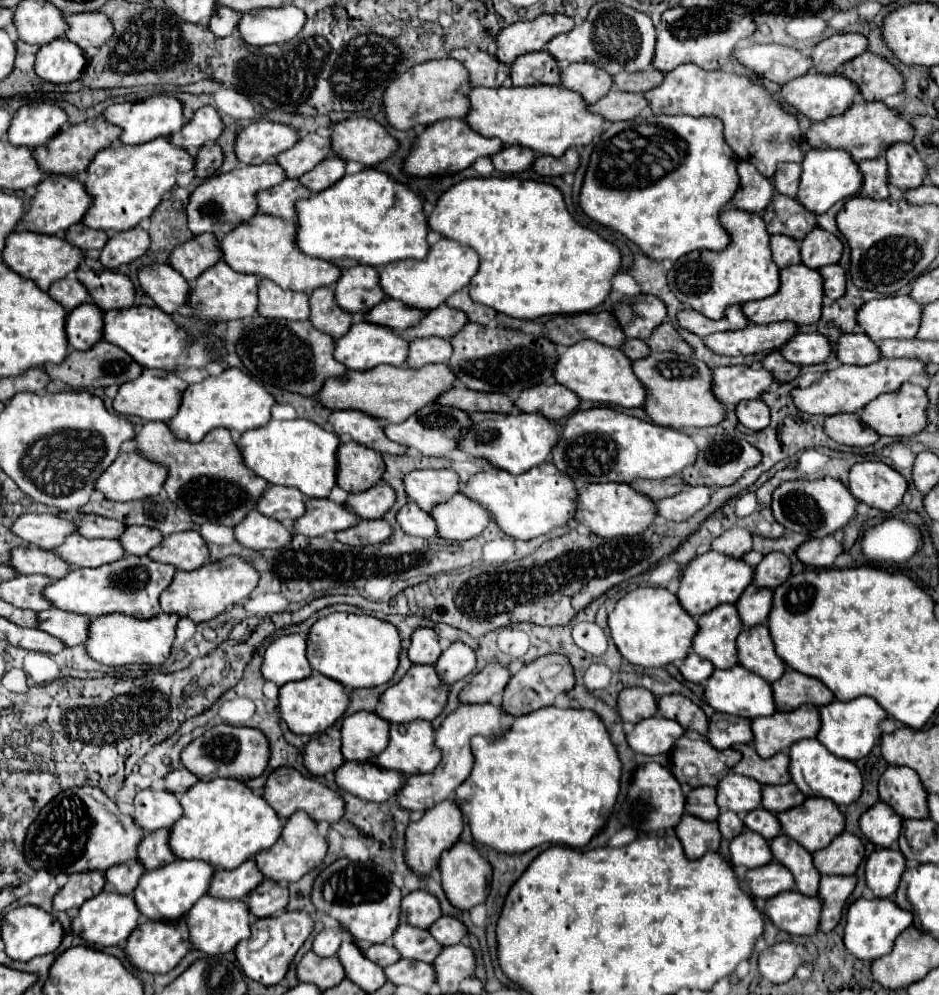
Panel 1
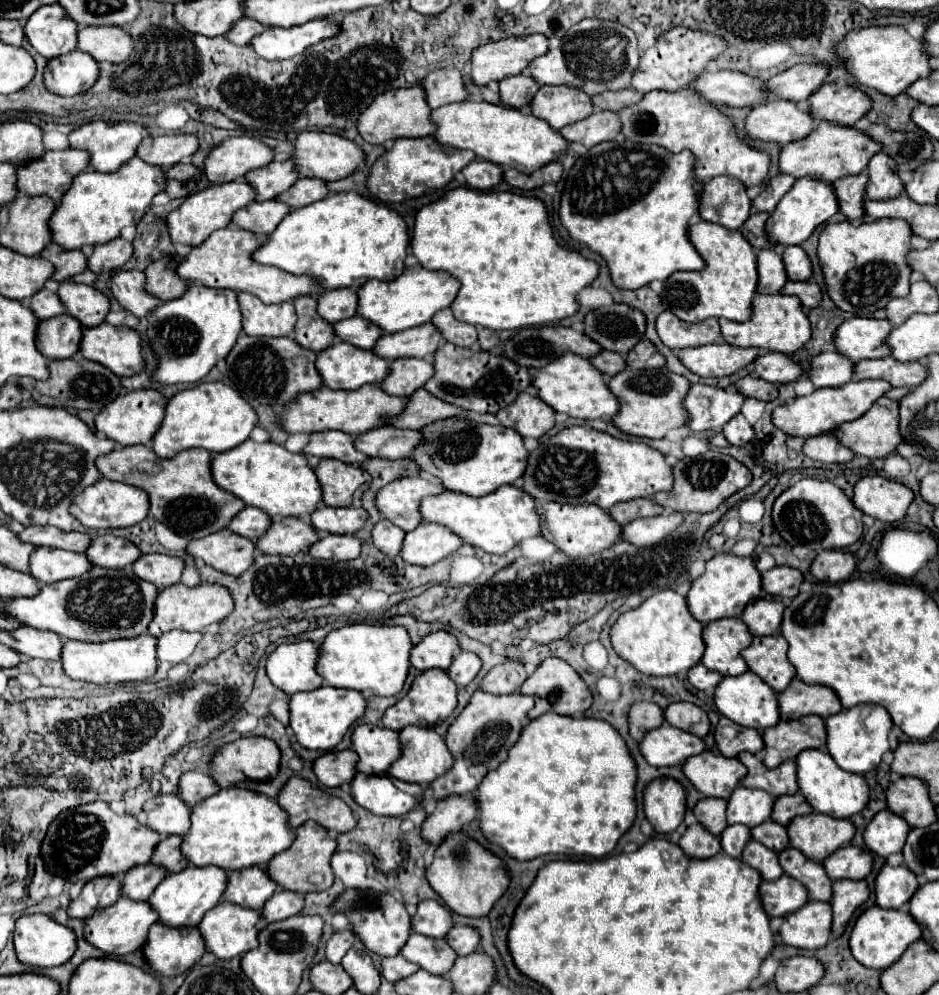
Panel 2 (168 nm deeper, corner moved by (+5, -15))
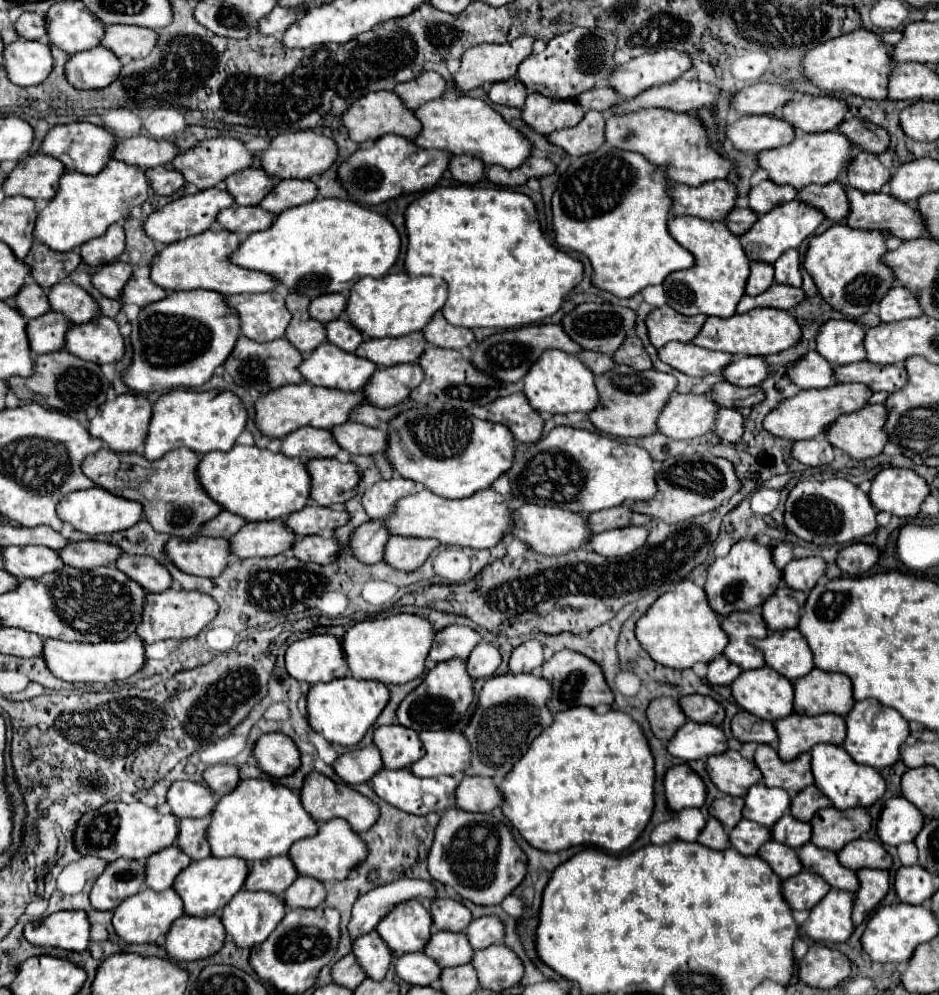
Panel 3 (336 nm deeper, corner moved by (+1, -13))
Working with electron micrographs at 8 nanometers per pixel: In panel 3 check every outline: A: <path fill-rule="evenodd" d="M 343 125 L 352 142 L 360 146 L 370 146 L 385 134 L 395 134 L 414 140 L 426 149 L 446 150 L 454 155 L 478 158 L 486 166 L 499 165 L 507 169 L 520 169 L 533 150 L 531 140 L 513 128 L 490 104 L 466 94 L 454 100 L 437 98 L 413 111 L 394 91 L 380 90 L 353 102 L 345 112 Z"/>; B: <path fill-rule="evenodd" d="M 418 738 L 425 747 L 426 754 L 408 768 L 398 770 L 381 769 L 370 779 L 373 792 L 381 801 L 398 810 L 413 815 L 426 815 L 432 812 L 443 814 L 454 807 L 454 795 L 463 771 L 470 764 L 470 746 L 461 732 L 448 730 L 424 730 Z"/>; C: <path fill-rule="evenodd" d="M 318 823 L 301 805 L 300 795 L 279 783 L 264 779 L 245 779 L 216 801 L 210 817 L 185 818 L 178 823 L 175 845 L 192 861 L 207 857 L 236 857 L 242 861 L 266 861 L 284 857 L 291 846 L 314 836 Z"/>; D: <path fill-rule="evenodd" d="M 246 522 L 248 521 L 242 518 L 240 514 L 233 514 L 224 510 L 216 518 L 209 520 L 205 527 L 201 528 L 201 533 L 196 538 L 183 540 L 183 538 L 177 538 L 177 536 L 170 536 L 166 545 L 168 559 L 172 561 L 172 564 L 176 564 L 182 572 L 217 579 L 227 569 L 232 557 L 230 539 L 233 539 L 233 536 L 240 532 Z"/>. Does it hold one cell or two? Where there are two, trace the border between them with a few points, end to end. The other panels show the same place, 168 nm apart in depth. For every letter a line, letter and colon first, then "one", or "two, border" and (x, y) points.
A: two, border (414, 111), (414, 115), (422, 126), (414, 139)
B: two, border (408, 768), (414, 775), (421, 777), (448, 774), (458, 780)
C: two, border (210, 817), (205, 827), (205, 840), (209, 846), (210, 854)
D: two, border (200, 535), (219, 536), (229, 539)

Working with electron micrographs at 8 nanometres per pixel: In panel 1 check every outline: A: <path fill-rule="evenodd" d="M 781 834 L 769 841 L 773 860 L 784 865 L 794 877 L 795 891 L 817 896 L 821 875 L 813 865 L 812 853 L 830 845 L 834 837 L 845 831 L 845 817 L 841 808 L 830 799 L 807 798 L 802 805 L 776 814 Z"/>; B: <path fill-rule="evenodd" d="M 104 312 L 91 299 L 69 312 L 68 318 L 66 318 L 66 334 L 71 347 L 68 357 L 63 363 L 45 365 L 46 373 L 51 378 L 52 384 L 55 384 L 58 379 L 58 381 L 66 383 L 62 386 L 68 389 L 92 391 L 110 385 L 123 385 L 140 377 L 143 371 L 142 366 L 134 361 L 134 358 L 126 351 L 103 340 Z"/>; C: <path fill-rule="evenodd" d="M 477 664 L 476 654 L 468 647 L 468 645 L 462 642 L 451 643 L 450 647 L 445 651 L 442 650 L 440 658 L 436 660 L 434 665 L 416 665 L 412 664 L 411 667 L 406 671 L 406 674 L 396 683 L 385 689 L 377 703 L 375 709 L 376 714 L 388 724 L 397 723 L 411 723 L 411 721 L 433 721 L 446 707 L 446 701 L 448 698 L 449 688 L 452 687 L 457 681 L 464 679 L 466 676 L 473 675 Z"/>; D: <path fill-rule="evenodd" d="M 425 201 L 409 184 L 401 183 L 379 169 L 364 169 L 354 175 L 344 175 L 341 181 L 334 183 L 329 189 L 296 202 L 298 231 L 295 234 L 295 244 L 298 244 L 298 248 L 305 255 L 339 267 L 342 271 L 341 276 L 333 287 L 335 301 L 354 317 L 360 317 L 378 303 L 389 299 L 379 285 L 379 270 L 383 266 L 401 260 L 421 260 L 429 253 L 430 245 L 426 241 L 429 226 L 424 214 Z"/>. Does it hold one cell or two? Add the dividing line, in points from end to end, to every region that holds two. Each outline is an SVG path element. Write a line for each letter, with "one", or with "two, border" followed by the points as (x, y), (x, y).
A: two, border (781, 834), (785, 834), (797, 841), (811, 854)
B: two, border (102, 340), (85, 350), (71, 349)
C: two, border (434, 665), (437, 677), (448, 688)
D: two, border (379, 269), (370, 264), (356, 264), (342, 271)

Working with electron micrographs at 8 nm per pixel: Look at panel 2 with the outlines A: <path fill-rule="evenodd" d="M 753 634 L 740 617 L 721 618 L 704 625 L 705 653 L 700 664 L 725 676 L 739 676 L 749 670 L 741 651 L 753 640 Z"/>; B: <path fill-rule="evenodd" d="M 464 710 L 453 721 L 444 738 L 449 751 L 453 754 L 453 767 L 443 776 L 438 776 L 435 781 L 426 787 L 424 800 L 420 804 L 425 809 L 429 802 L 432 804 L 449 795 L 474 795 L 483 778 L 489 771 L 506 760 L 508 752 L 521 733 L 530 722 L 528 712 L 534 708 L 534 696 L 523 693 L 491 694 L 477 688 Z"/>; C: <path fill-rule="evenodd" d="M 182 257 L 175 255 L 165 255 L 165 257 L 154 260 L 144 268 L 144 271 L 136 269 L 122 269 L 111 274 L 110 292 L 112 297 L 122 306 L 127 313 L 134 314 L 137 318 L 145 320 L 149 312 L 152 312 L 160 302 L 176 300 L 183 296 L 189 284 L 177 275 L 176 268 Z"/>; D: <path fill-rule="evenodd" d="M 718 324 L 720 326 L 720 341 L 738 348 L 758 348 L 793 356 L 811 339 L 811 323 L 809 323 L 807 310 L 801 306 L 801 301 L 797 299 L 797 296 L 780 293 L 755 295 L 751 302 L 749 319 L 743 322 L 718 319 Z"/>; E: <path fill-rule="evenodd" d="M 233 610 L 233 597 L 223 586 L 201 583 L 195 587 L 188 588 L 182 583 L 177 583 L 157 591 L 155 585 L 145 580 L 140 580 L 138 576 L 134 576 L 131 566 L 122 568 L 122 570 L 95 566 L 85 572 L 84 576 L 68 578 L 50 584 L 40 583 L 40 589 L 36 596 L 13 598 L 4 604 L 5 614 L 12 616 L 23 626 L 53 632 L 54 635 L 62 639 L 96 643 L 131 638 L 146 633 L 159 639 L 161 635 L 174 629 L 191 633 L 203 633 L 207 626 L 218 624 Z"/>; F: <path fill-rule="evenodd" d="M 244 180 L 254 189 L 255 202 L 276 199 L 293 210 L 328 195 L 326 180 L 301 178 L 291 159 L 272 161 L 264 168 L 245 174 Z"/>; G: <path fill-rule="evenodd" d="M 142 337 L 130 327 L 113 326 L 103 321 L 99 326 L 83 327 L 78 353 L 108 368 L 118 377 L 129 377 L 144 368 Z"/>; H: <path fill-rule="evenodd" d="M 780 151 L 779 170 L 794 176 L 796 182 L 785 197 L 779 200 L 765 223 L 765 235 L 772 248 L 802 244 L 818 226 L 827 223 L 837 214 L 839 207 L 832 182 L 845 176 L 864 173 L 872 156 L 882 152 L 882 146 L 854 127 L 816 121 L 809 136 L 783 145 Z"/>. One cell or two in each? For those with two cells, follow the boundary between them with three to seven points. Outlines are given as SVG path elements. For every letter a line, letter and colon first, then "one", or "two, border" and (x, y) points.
A: one
B: one
C: two, border (144, 271), (144, 289), (160, 301)
D: one
E: two, border (158, 591), (153, 604), (152, 618), (147, 626), (148, 632)
F: two, border (299, 176), (287, 189), (276, 199)
G: one
H: two, border (796, 179), (809, 175), (814, 179), (831, 183)

